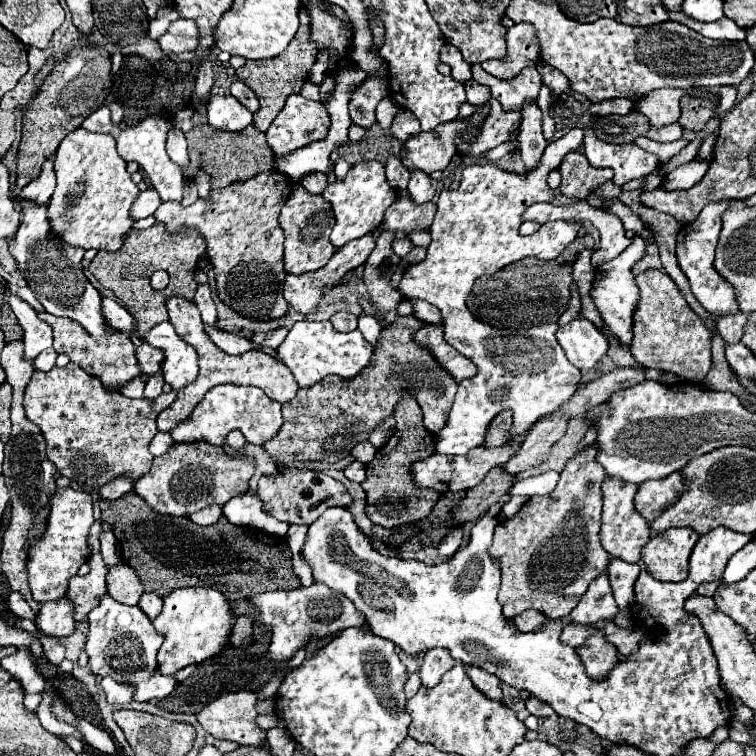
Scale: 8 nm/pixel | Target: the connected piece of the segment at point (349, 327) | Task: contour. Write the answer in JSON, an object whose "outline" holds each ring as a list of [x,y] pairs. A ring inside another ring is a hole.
{"outline":[[[345,311],[335,313],[329,321],[331,321],[331,325],[333,325],[337,331],[353,331],[355,325],[357,325],[357,317],[351,315],[351,313],[345,313]]]}

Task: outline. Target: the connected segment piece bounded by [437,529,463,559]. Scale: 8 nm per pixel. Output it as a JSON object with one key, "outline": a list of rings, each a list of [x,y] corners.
{"outline":[[[453,529],[441,543],[439,543],[439,547],[437,547],[437,551],[439,551],[439,557],[451,557],[459,547],[461,547],[461,537],[463,537],[463,533],[461,533],[461,529]]]}

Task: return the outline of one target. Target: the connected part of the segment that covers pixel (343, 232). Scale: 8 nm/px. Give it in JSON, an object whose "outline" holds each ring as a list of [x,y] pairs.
{"outline":[[[363,161],[363,163],[353,165],[343,181],[335,181],[333,185],[327,185],[325,189],[325,201],[331,203],[335,219],[337,219],[331,231],[331,243],[335,247],[343,247],[347,241],[359,239],[375,231],[383,221],[385,209],[395,201],[395,197],[397,197],[397,191],[389,185],[383,163]]]}

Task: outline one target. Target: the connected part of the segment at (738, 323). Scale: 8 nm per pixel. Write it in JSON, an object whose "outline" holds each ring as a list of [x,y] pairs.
{"outline":[[[745,313],[717,319],[717,331],[719,331],[721,339],[725,341],[725,345],[731,345],[731,343],[739,343],[741,341],[745,323],[747,323],[747,315]]]}

